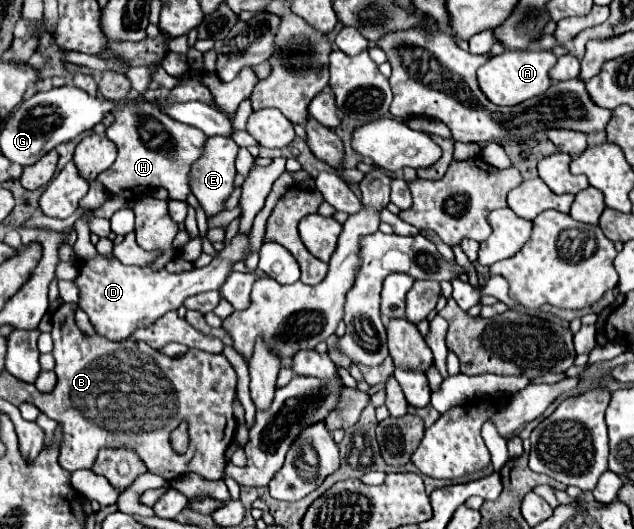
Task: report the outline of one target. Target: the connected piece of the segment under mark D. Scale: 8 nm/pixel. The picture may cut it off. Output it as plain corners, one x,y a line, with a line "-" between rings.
236,234
230,244
224,246
224,250
218,252
218,256
204,268
170,274
168,270
154,270
154,268
140,268
140,266
124,266
114,256
104,258
96,256
92,260
80,260
80,276
76,278
76,284
80,288
80,302
78,306
88,314
92,326
98,334
106,336
108,340
124,340
134,330
146,328
154,324
162,314
168,310
180,308
188,296
218,290
228,274
232,272
232,266
250,252
250,240
248,234

